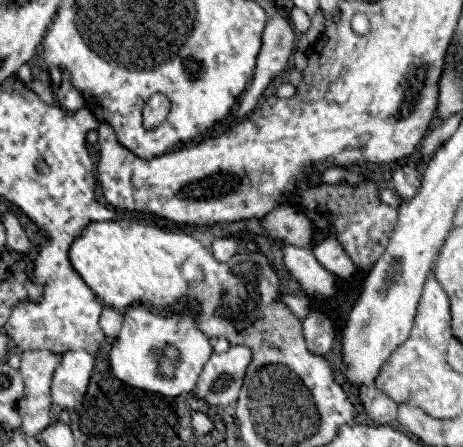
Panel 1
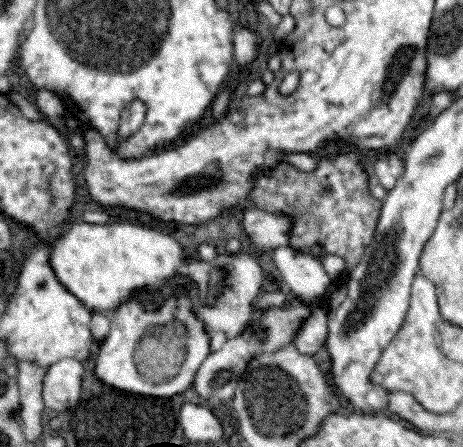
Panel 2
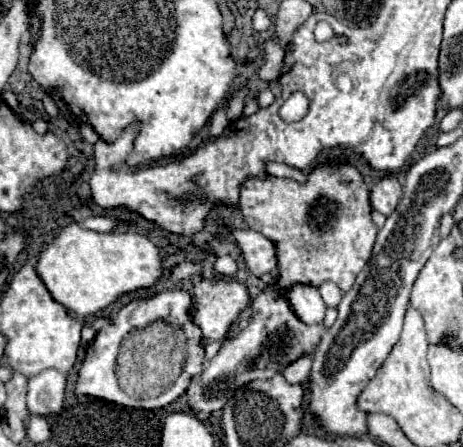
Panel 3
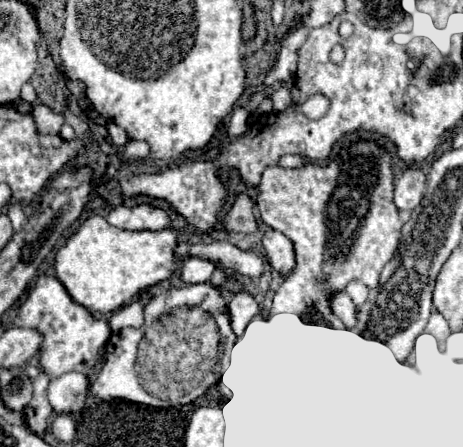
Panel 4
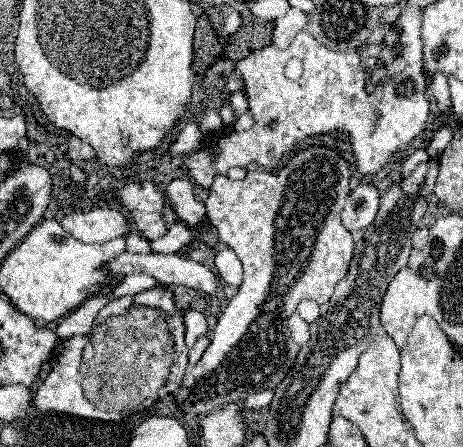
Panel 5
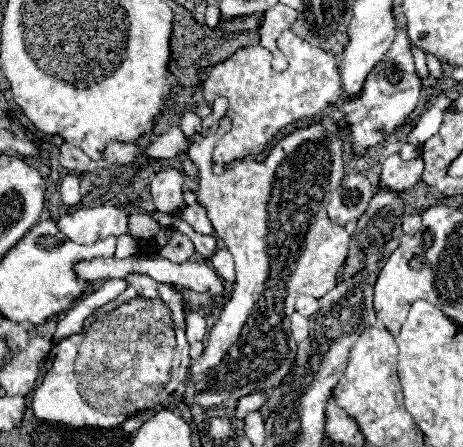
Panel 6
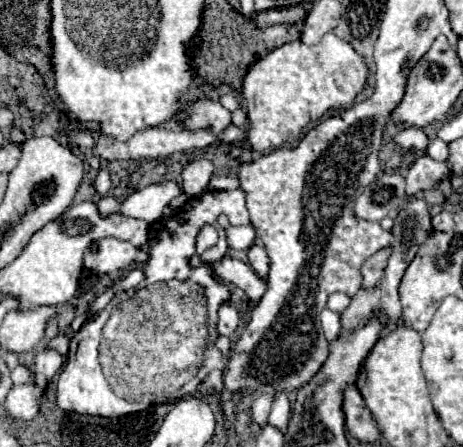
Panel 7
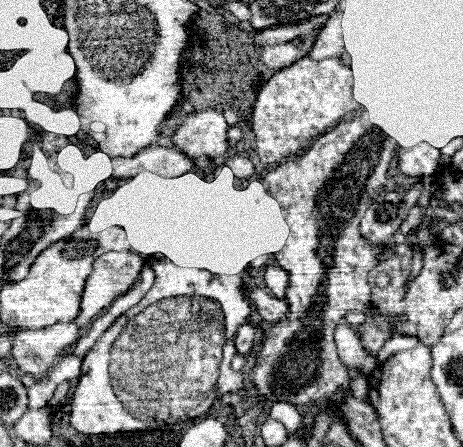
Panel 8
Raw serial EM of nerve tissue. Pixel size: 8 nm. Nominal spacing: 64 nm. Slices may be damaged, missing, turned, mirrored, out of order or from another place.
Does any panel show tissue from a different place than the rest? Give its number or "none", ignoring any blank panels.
none

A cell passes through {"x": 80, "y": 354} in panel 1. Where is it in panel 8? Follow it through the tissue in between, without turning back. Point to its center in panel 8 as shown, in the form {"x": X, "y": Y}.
{"x": 35, "y": 427}

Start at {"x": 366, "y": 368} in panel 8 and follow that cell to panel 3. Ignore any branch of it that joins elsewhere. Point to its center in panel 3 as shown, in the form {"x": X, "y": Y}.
{"x": 306, "y": 303}

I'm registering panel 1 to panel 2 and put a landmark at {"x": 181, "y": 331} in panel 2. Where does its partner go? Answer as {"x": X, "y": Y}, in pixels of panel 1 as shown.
{"x": 190, "y": 330}

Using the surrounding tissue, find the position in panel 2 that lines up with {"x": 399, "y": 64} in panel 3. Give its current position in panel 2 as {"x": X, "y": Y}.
{"x": 392, "y": 38}

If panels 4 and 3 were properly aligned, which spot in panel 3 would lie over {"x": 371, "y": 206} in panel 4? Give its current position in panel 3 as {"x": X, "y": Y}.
{"x": 347, "y": 210}

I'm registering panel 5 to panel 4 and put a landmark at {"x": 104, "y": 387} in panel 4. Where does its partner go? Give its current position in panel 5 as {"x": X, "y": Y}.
{"x": 51, "y": 397}

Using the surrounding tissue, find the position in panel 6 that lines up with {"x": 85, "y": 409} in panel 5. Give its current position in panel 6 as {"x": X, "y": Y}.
{"x": 86, "y": 413}

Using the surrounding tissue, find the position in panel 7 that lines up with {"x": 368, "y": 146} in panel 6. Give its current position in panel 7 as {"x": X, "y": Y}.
{"x": 403, "y": 143}

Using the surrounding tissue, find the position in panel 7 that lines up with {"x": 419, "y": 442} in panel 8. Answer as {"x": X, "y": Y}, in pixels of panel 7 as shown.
{"x": 404, "y": 429}

